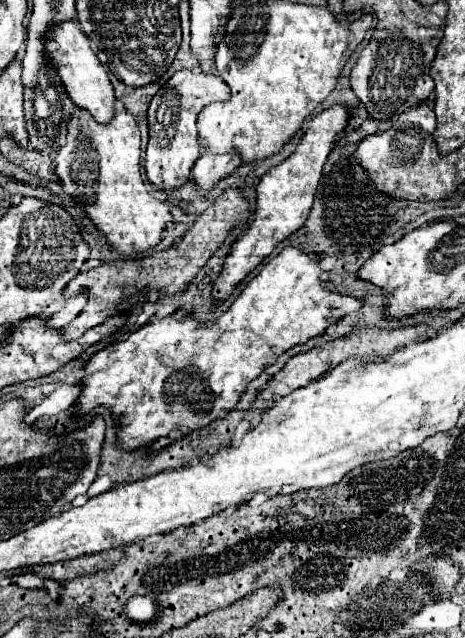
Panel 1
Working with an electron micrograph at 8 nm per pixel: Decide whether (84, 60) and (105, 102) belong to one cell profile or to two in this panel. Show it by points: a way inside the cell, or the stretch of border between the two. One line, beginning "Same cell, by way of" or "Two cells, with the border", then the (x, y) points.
Same cell, by way of (103, 81)

